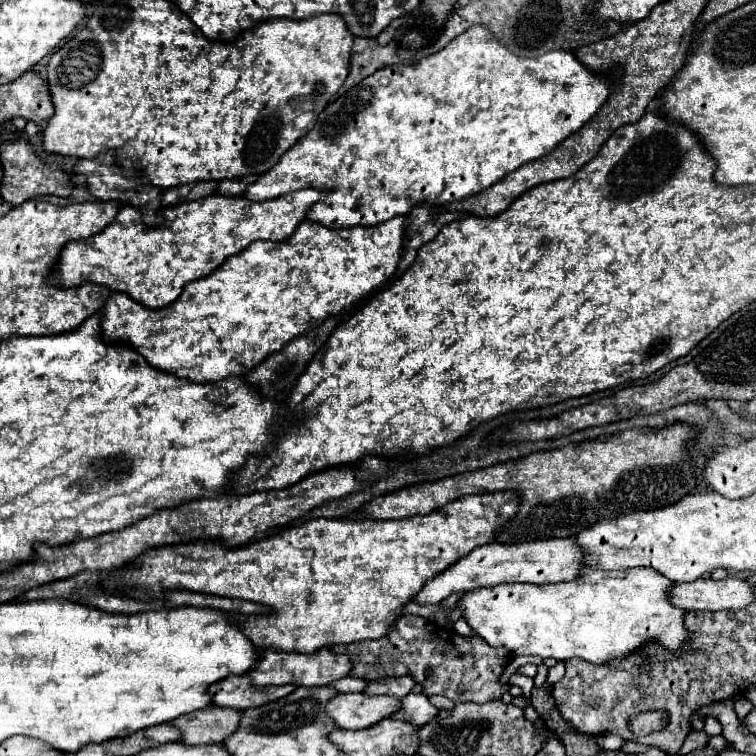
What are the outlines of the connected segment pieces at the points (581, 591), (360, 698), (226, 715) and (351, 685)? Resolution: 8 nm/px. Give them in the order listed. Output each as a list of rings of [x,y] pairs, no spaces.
[[[582,568],[574,580],[558,584],[502,584],[496,588],[480,588],[466,592],[456,608],[462,610],[462,618],[468,622],[474,634],[484,638],[490,646],[506,648],[512,656],[540,656],[570,660],[582,658],[592,664],[608,662],[608,658],[622,658],[630,650],[644,646],[648,640],[660,640],[666,648],[678,650],[688,632],[682,624],[684,610],[672,606],[666,598],[670,580],[650,568],[628,568],[628,570],[590,570]]]
[[[336,694],[332,700],[328,700],[326,714],[334,718],[338,728],[358,730],[388,718],[394,710],[398,710],[398,706],[400,700],[390,696]]]
[[[208,706],[194,710],[172,720],[172,726],[180,732],[180,740],[186,744],[220,744],[238,728],[240,712],[220,706]]]
[[[344,676],[342,680],[334,682],[332,688],[334,688],[336,692],[362,692],[362,690],[366,688],[366,684],[364,684],[362,680],[352,678],[352,676]]]

